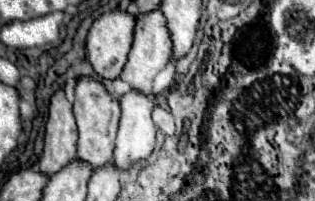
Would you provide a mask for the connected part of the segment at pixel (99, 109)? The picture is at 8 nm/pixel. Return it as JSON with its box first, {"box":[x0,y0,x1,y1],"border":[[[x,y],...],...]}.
{"box":[73,75,121,167],"border":[[[83,75],[75,87],[75,103],[73,103],[73,113],[77,119],[79,127],[79,143],[77,143],[77,157],[85,159],[87,163],[95,167],[109,163],[113,159],[113,149],[115,149],[115,133],[119,125],[119,115],[121,107],[119,101],[113,99],[113,95],[107,91],[103,81],[91,75]]]}

